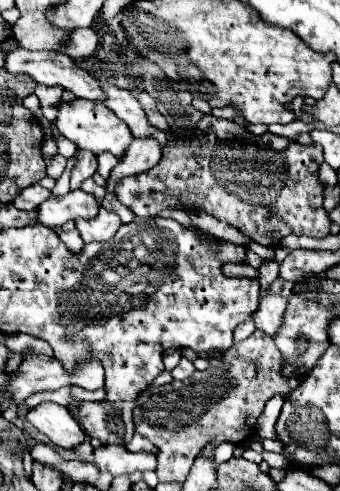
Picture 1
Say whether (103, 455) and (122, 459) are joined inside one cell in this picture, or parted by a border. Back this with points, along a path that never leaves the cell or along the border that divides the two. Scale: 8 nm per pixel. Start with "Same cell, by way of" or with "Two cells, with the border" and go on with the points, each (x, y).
Same cell, by way of (113, 458)

